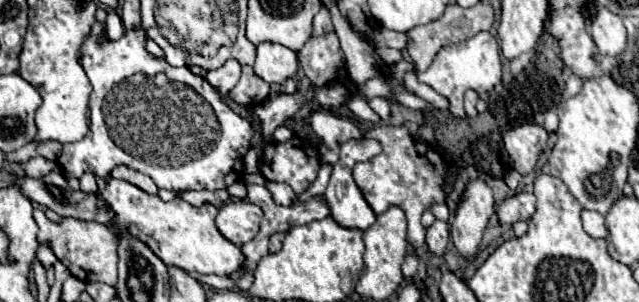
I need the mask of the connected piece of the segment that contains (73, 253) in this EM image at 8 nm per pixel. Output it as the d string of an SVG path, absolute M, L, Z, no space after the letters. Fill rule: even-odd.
M39 207L33 211L33 217L39 225L39 245L49 245L49 249L71 271L73 277L85 283L103 281L107 285L117 285L117 237L109 227L71 217L63 219L61 223L53 223Z

